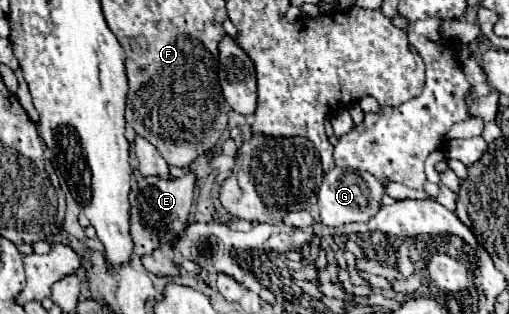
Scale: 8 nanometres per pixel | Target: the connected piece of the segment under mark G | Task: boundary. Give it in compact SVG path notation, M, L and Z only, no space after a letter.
M334 168L324 176L318 192L320 218L324 226L344 226L350 222L368 222L382 206L384 186L368 172L356 172L346 168Z

